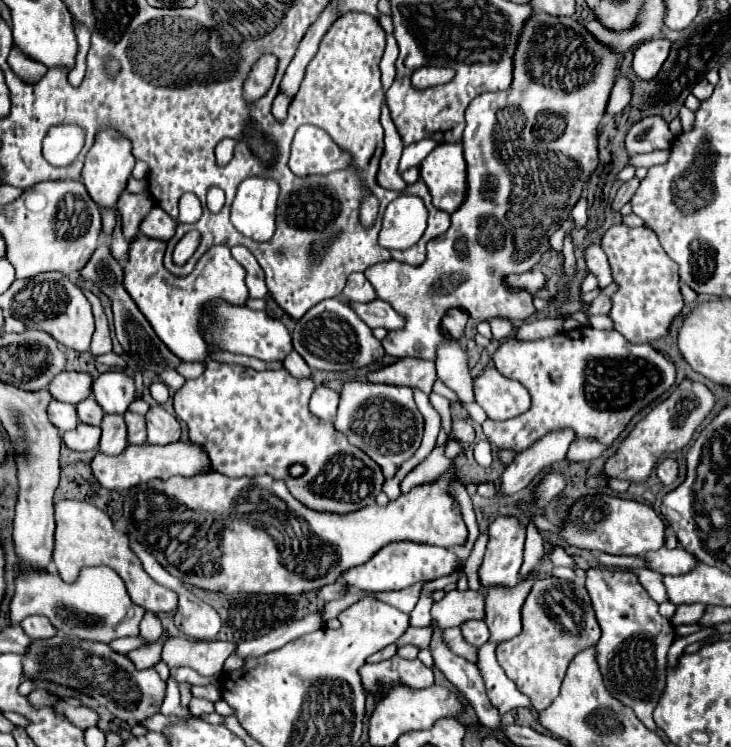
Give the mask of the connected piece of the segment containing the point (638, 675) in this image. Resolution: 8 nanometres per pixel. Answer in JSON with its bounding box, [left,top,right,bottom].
[585,567,677,731]

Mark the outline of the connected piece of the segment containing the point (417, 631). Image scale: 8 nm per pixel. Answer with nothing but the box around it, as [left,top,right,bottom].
[396,627,433,649]

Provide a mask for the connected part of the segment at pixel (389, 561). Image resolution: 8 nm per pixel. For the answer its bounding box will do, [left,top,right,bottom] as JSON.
[341,541,461,591]

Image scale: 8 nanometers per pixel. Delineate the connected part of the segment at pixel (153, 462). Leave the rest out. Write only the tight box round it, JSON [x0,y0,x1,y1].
[91,443,211,491]

